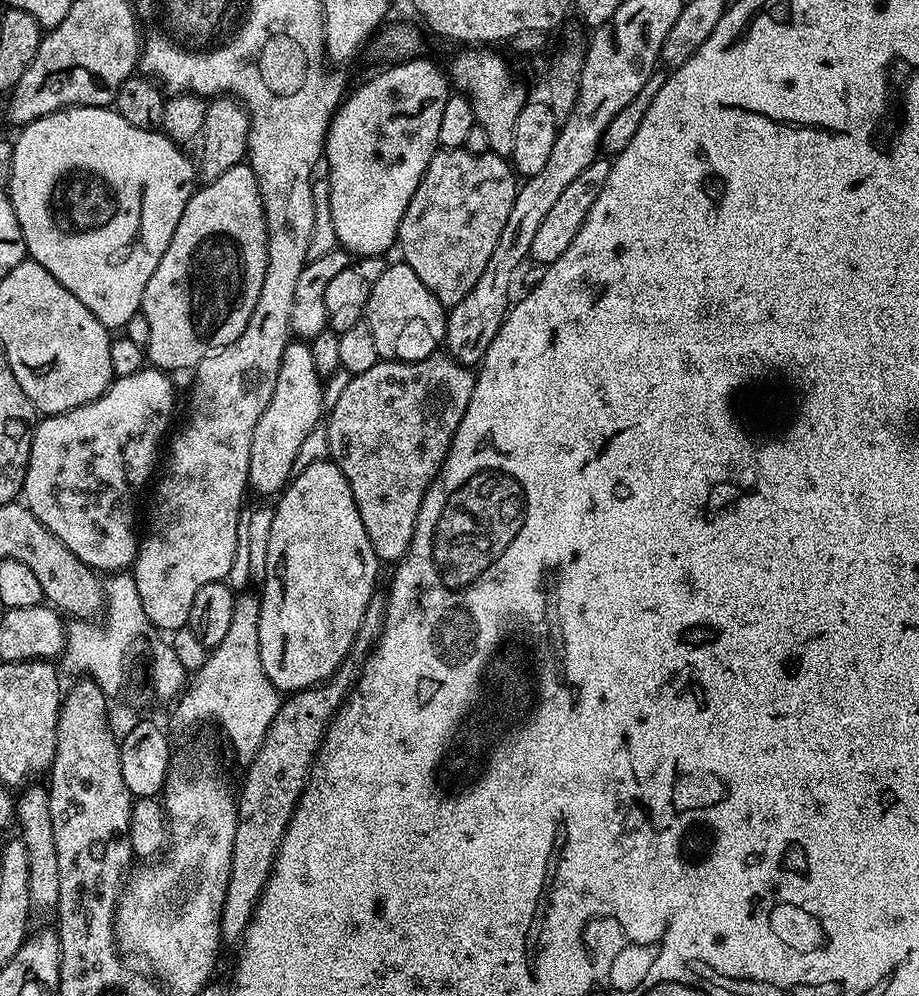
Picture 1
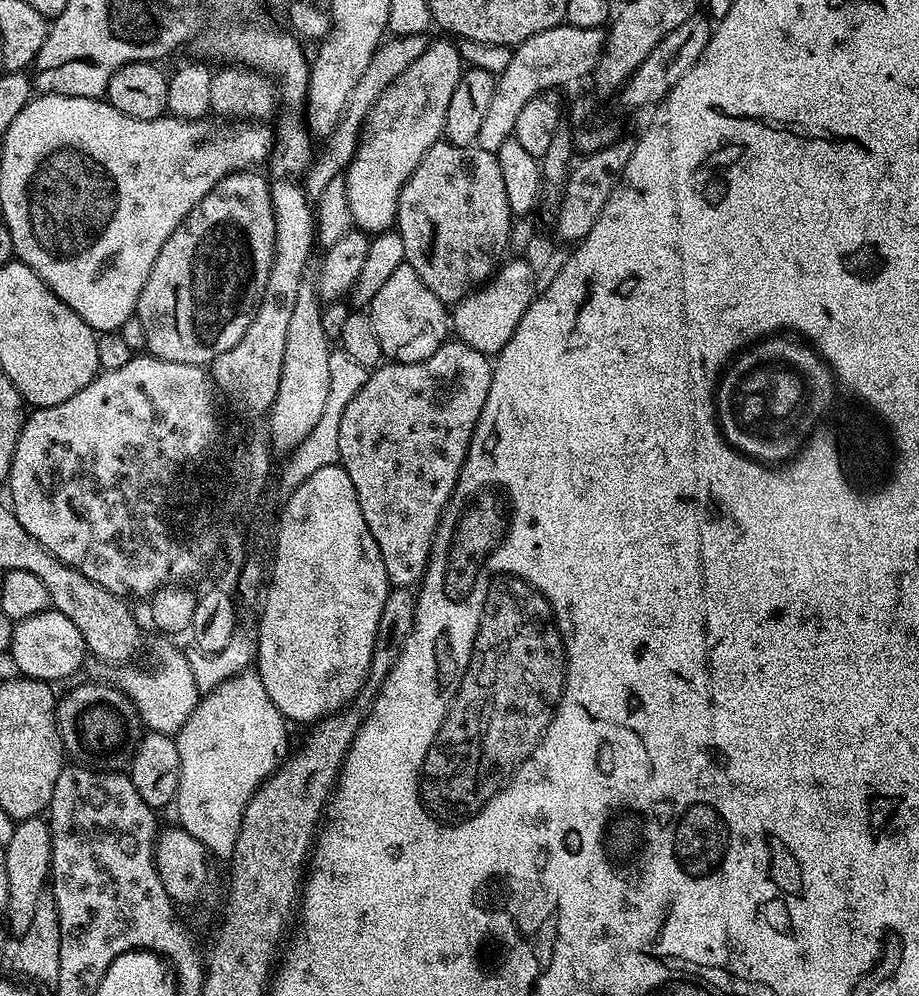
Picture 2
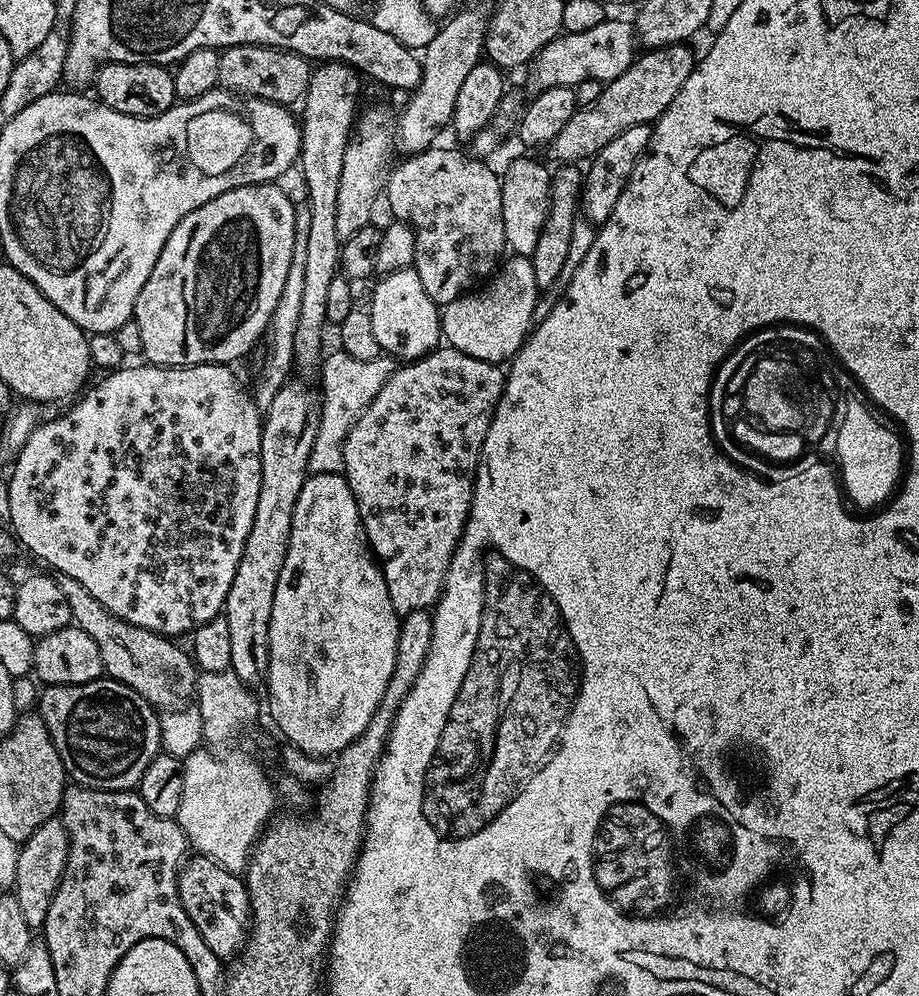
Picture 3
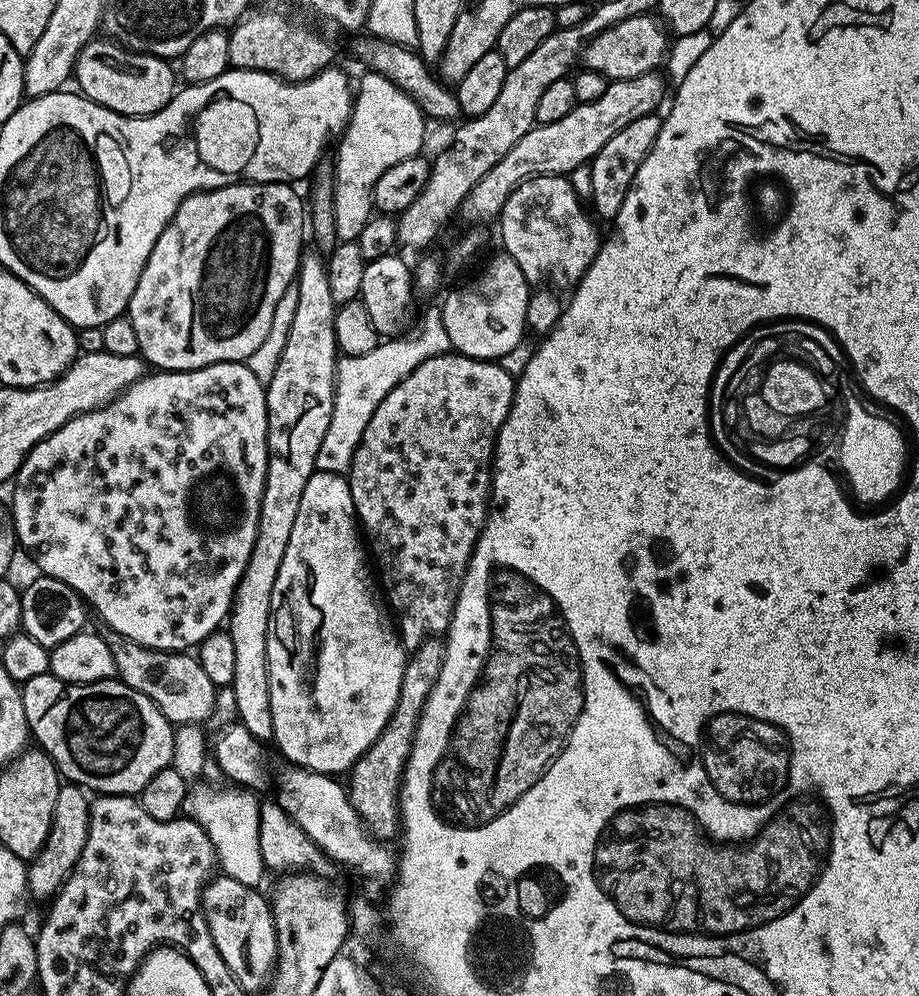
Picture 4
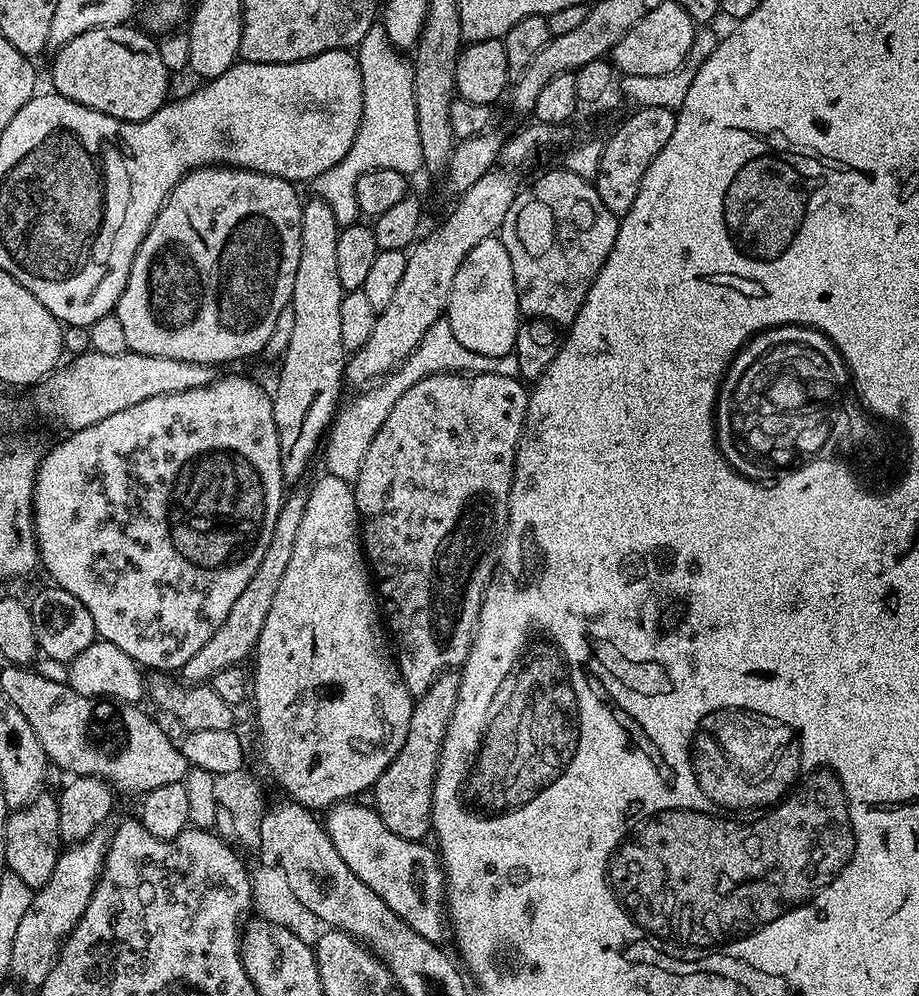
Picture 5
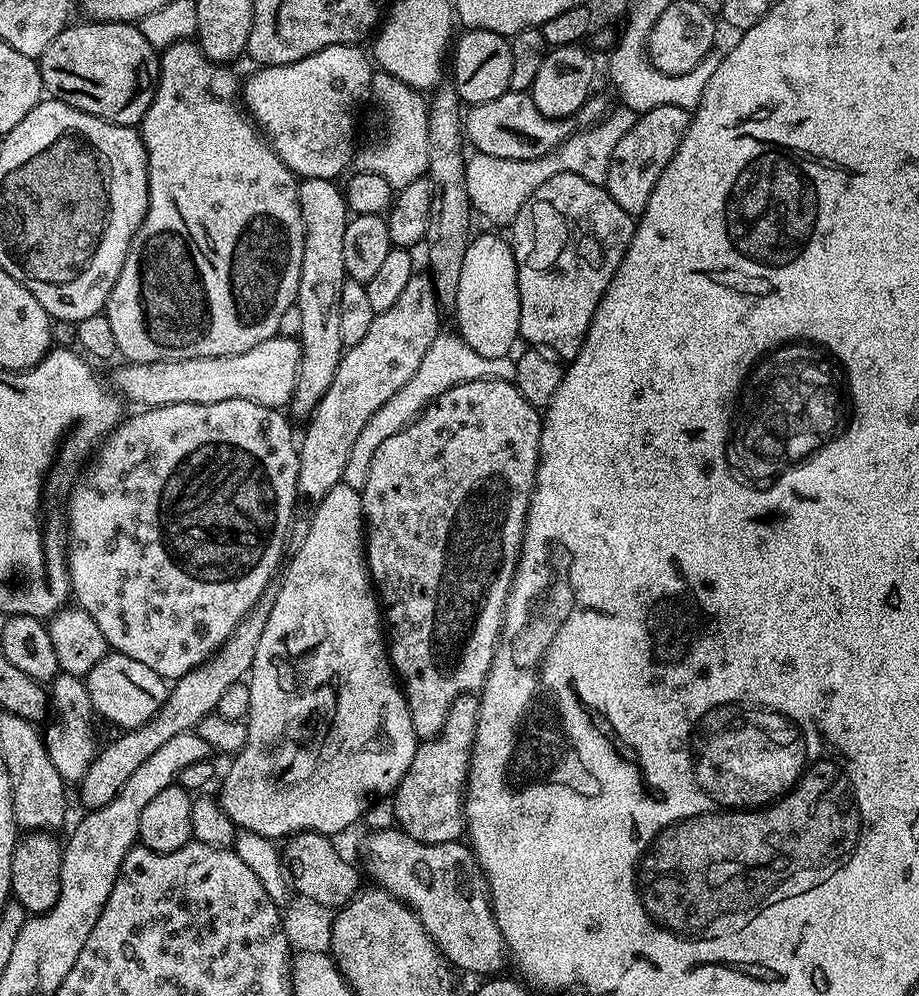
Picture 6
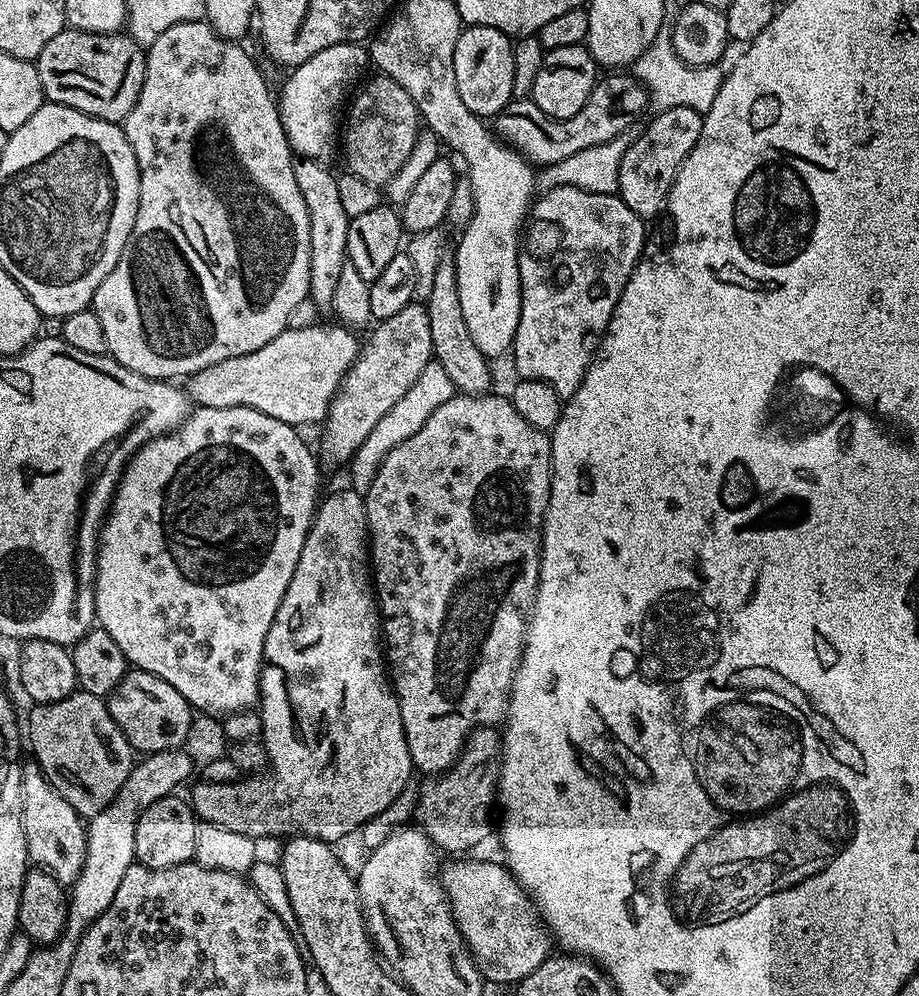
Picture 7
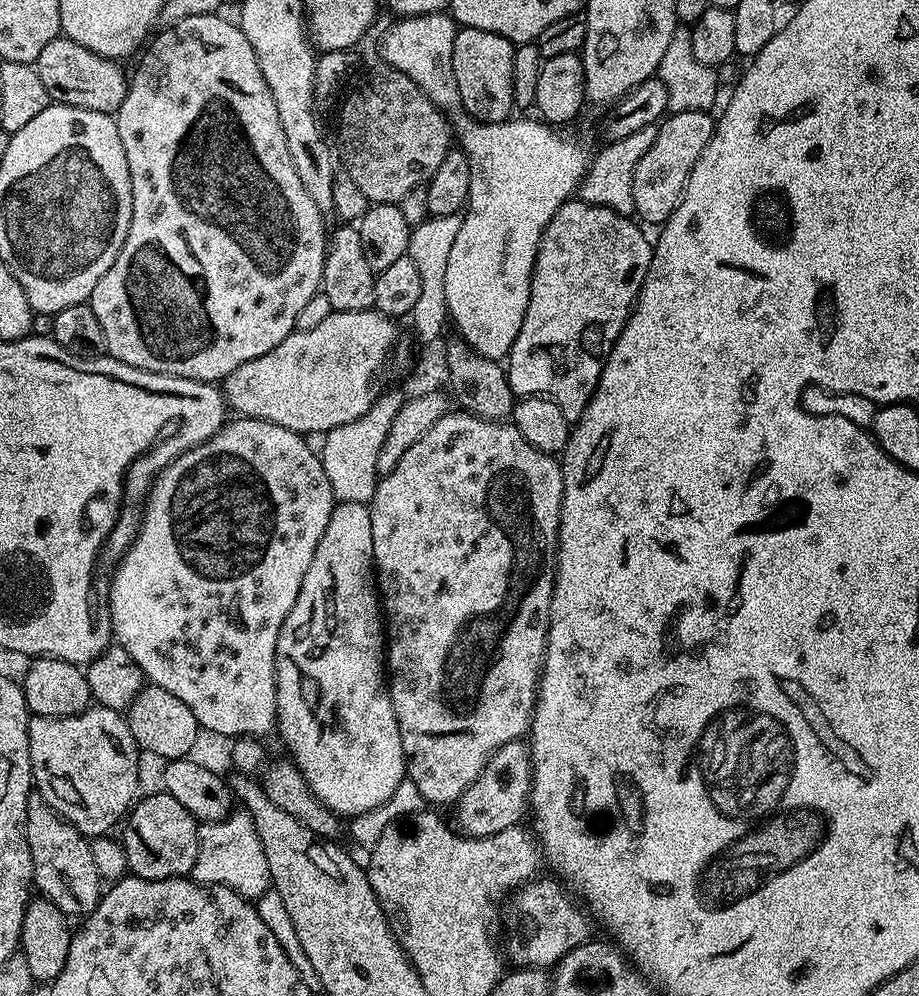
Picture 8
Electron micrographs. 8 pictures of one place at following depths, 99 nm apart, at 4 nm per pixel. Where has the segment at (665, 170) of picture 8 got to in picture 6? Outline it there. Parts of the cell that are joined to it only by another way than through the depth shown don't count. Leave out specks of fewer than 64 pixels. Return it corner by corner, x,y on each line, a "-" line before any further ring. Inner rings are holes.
657,106
649,112
639,113
634,126
630,126
618,141
618,146
614,146
606,187
610,198
614,198
626,214
639,218
646,210
646,202
650,202
650,194
662,176
662,170
666,170
670,158
674,158
686,134
689,119
690,112
682,106

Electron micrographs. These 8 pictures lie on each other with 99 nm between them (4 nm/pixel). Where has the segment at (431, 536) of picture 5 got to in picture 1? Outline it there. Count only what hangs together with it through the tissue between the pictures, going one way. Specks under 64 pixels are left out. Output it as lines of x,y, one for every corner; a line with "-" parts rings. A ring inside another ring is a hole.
433,354
421,360
381,359
380,363
370,366
370,370
362,370
362,374
349,376
346,390
342,390
338,402
330,406
326,416
328,456
332,463
340,467
342,474
346,474
346,482
350,482
350,490
354,494
358,514
362,514
362,526
366,526
366,538
370,538
370,546
374,546
374,554
381,562
388,562
388,560
399,562
408,552
410,542
414,538
414,526
418,522
418,510
422,506
422,498
444,465
454,434
462,422
462,414
466,414
466,406
470,406
470,394
474,394
475,385
476,377
473,369
469,365
459,364
454,357
447,354

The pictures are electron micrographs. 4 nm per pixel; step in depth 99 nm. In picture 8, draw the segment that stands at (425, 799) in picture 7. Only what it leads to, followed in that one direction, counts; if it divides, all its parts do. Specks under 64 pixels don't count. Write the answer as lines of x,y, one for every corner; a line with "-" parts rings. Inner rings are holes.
515,740
502,746
489,759
480,777
462,794
462,798
454,805
456,811
455,827
465,836
473,836
481,840
490,834
502,834
502,830
510,830
521,823
523,816
530,812
532,795
532,754
527,743

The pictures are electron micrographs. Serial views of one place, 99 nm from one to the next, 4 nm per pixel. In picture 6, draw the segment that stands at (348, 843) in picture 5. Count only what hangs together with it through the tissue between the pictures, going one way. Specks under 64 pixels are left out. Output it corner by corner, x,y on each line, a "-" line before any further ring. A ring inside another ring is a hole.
393,826
390,828
382,828
379,830
372,830
367,833
368,841
364,844
364,868
363,871
373,876
375,883
384,891
389,892
394,898
398,898
403,904
408,905
416,917
422,922
422,926
430,934
430,938
434,943
440,947
440,951
444,953
444,959
452,965
453,969
464,972
473,972
479,978
488,978
493,974
500,974
504,968
504,960
506,964
506,949
504,946
504,939
498,930
498,922
492,913
492,902
488,895
488,880
484,877
484,871
480,868
480,863
476,861
476,855
472,853
471,847
467,843
455,840
454,842
442,842
441,844
423,844
414,838
410,838
405,832
401,832
399,827

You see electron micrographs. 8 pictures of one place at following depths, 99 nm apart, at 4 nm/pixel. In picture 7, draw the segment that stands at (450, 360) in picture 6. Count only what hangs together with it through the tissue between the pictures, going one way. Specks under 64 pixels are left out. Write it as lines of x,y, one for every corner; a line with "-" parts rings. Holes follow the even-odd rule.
438,363
428,364
426,370
422,370
418,382
414,382
414,386
410,386
410,390
406,390
406,394
402,394
398,402
394,402
394,407
378,421
378,426
374,426
374,430
370,430
370,434
366,434
366,442
362,442
362,446
358,446
358,450
352,456
350,461
352,491
361,494
368,492
370,482
374,482
374,474
378,474
378,466
386,462
386,454
390,454
394,446
402,446
406,438
418,434
426,418
430,418
430,414
434,414
434,410
438,410
442,402
450,402
450,398
454,395
457,395
457,391
454,382
450,382
450,374
446,374
446,370
442,370
442,366

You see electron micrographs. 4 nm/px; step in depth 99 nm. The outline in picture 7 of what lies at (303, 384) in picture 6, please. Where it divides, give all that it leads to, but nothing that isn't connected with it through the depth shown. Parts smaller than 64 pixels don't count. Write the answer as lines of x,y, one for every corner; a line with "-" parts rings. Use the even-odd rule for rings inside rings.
303,158
297,159
294,163
294,178
298,182
298,190
302,190
302,199
306,201
306,210
310,214
310,286
308,287
309,297
312,297
314,304
320,314
328,314
332,312
334,306
334,289
338,287
338,277
342,274
345,263
348,258
348,247
346,246
346,234
348,233
348,221
349,216
346,214
346,210
342,207
342,197
338,195
338,182
334,172
330,169
324,168
325,166
321,161
318,160
305,160

